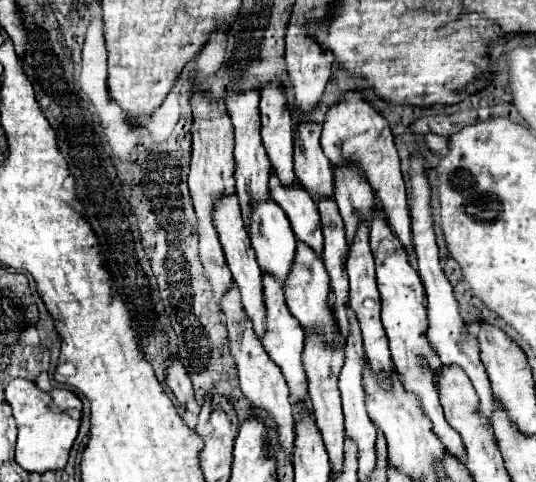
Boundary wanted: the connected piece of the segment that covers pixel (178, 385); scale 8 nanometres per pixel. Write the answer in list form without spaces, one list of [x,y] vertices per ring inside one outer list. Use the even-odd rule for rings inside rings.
[[[172,358],[166,366],[166,384],[174,392],[178,402],[184,404],[184,402],[190,402],[194,398],[190,376],[178,358]]]

